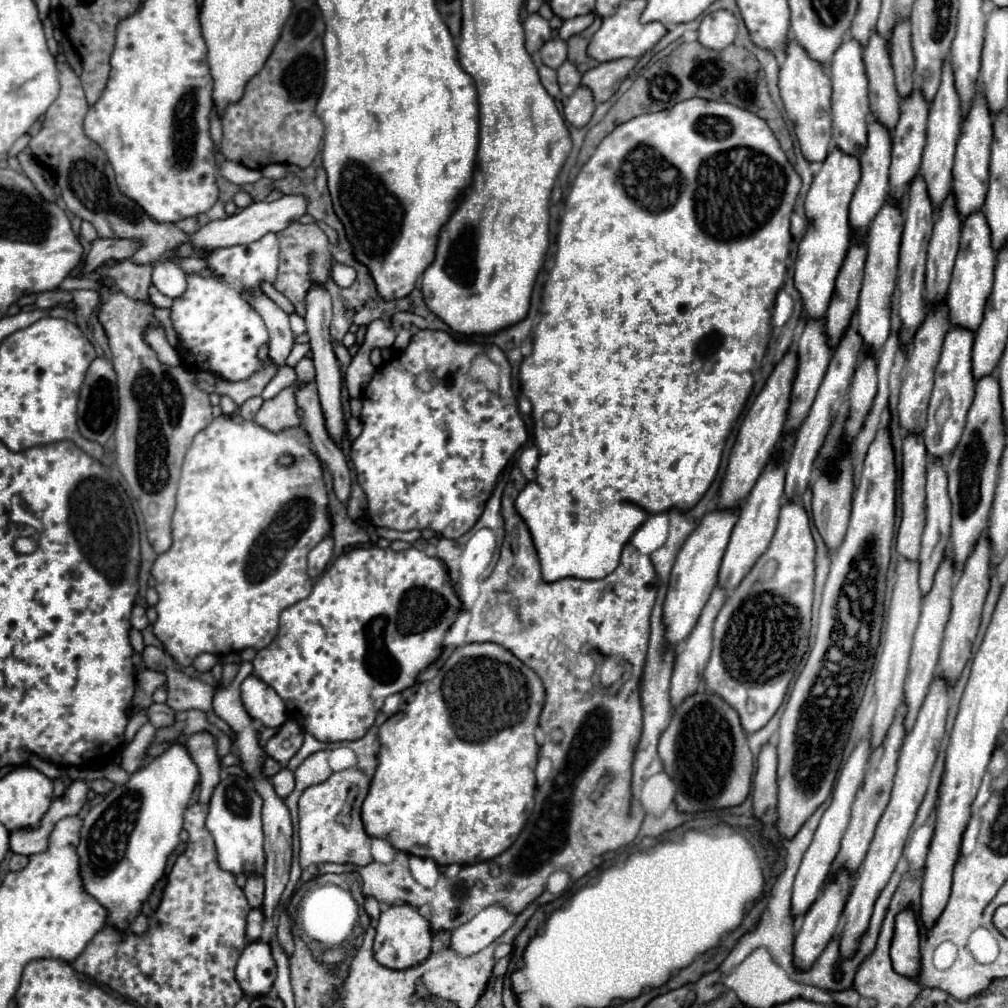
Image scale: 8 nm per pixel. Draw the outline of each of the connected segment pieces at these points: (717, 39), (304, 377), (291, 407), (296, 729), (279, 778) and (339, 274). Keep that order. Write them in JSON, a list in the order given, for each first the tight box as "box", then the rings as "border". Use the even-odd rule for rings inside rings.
[{"box":[698,10,738,50],"border":[[[728,10],[706,14],[698,28],[698,42],[710,50],[724,50],[736,38],[738,20]]]},{"box":[294,360,314,382],"border":[[[300,360],[300,366],[294,368],[296,374],[298,374],[298,380],[300,382],[308,382],[308,380],[314,380],[314,362],[312,360]]]},{"box":[254,388,300,432],"border":[[[288,388],[276,398],[266,400],[258,410],[254,422],[270,432],[282,432],[284,428],[298,428],[300,418],[296,414],[296,400]]]},{"box":[266,720,304,766],"border":[[[286,720],[280,726],[278,734],[274,734],[268,740],[266,754],[284,766],[298,752],[298,748],[302,746],[302,736],[304,736],[302,726],[294,720]]]},{"box":[270,768,294,798],"border":[[[282,768],[280,772],[276,772],[276,774],[270,778],[270,784],[274,786],[276,794],[278,794],[280,798],[284,798],[284,796],[288,796],[288,794],[292,792],[292,788],[294,788],[294,774],[292,774],[288,768]]]},{"box":[332,264,356,288],"border":[[[336,264],[332,268],[332,278],[338,286],[348,288],[356,280],[356,270],[352,266],[346,266],[346,264]]]}]

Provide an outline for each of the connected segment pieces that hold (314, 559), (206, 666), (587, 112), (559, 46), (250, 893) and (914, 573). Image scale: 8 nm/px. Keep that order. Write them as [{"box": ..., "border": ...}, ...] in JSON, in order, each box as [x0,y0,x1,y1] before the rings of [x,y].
[{"box":[308,534,334,578],"border":[[[328,534],[328,536],[310,552],[310,556],[308,556],[308,574],[310,574],[312,578],[318,578],[318,576],[326,570],[330,558],[332,558],[332,548],[334,548],[334,540],[332,540],[332,536]]]},{"box":[194,654,218,672],"border":[[[200,654],[196,660],[194,660],[194,668],[196,668],[196,672],[208,672],[208,670],[212,670],[214,668],[214,664],[218,662],[218,658],[214,656],[214,654]]]},{"box":[564,86,596,128],"border":[[[578,86],[576,92],[568,98],[568,102],[564,106],[564,116],[572,126],[582,128],[582,126],[586,126],[590,122],[594,108],[596,108],[596,104],[594,104],[590,88]]]},{"box":[538,38,566,70],"border":[[[552,38],[538,50],[538,54],[546,66],[556,70],[566,60],[566,42],[562,38]]]},{"box":[244,874,264,908],"border":[[[250,874],[248,876],[248,882],[244,886],[244,894],[246,894],[248,904],[252,908],[262,906],[262,900],[264,900],[264,878],[262,878],[262,874]]]},{"box":[870,560,922,748],"border":[[[898,560],[896,566],[896,586],[894,594],[890,600],[890,610],[888,610],[888,620],[886,620],[886,634],[884,634],[884,646],[882,646],[882,656],[876,664],[876,682],[874,682],[874,694],[876,694],[876,714],[872,722],[872,738],[870,738],[870,748],[878,748],[884,738],[888,728],[894,722],[896,710],[902,704],[904,698],[904,678],[906,678],[906,668],[908,668],[908,656],[912,650],[912,638],[918,626],[920,618],[920,606],[922,606],[922,596],[918,588],[918,562],[908,564],[908,560]]]}]

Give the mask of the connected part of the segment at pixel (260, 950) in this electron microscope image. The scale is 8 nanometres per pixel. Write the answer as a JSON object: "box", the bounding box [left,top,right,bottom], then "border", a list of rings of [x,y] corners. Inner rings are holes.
{"box":[236,940,276,996],"border":[[[264,940],[248,942],[238,958],[236,980],[244,994],[260,996],[268,994],[276,978],[276,962],[270,952],[270,944]]]}

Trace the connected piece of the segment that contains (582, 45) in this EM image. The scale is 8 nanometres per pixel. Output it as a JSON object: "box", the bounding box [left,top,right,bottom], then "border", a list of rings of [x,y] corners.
{"box":[568,18,602,74],"border":[[[596,18],[592,26],[588,26],[584,32],[580,32],[580,34],[576,34],[576,36],[572,36],[572,38],[568,40],[568,60],[570,60],[572,64],[576,64],[576,68],[578,68],[582,74],[584,74],[586,70],[598,66],[598,62],[588,56],[586,48],[588,48],[588,42],[590,42],[592,34],[600,28],[600,22],[602,22],[602,20]]]}

